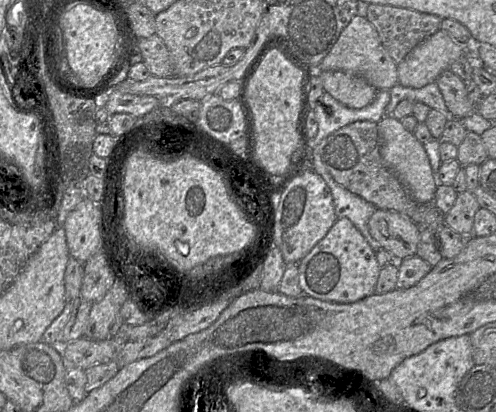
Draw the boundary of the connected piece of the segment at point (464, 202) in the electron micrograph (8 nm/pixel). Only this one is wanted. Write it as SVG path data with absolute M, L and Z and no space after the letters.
M468 190L458 193L453 207L445 214L444 222L454 231L473 236L475 213L480 208L472 192Z

